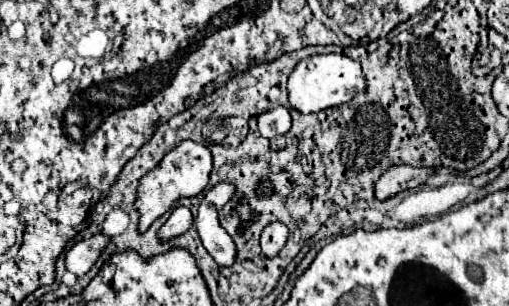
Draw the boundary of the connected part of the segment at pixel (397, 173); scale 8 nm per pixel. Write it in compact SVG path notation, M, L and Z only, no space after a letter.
M411 165L391 167L375 183L375 197L385 201L397 193L423 185L427 181L427 177L429 177L429 171L425 167L411 167Z

